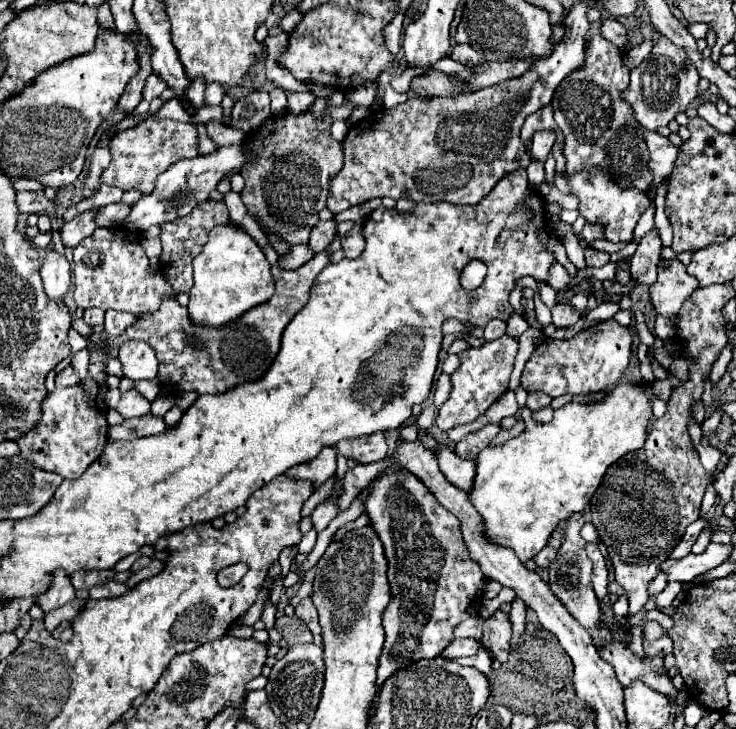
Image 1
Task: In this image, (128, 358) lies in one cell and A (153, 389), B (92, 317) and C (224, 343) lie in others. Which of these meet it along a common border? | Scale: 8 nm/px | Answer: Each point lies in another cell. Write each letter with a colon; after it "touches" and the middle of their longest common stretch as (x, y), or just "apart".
A: touches (145, 379)
B: apart
C: touches (152, 348)

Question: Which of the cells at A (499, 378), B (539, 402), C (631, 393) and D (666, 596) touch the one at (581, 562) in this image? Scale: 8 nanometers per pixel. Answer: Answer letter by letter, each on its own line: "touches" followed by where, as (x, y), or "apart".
A: apart
B: apart
C: touches (574, 513)
D: apart

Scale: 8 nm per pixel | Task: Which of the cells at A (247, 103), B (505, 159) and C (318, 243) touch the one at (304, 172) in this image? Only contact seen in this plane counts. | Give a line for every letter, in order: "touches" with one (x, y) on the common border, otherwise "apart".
A: touches (260, 124)
B: touches (335, 174)
C: touches (309, 231)

